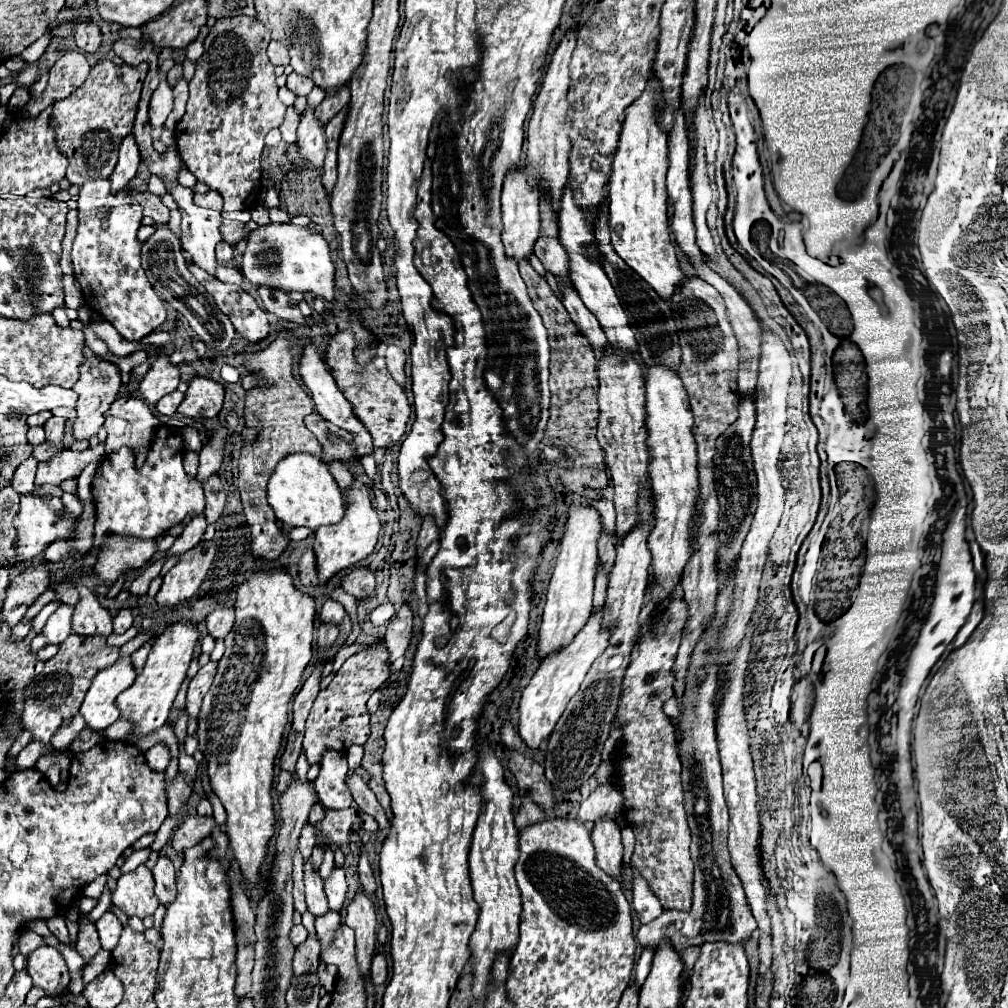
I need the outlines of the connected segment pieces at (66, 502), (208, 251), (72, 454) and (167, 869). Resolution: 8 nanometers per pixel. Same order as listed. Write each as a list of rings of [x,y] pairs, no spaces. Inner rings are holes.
[[[64,493],[61,497],[65,511],[74,515],[75,518],[78,518],[83,511],[83,506],[81,501],[77,498],[76,495],[72,493]]]
[[[177,185],[171,195],[179,203],[181,213],[181,247],[191,255],[191,261],[215,277],[215,245],[221,241],[221,215],[213,209],[203,209],[193,203],[193,191]]]
[[[99,443],[95,449],[87,449],[87,451],[81,451],[81,453],[79,453],[79,451],[65,449],[63,453],[55,455],[53,459],[39,463],[35,485],[37,485],[37,487],[41,487],[41,485],[45,485],[45,483],[59,485],[59,483],[65,481],[65,479],[79,477],[79,473],[81,473],[91,461],[99,461],[99,459],[103,459],[105,455],[107,455],[107,453],[105,453],[105,445],[103,445],[103,443]]]
[[[165,855],[159,857],[159,861],[153,867],[153,877],[155,877],[155,895],[159,897],[159,901],[163,905],[169,905],[177,895],[175,869],[173,869],[173,863],[169,857],[165,857]]]

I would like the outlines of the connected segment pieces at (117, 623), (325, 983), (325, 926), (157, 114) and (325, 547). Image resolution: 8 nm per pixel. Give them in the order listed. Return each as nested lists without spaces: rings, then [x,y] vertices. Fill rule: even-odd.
[[[121,609],[117,617],[113,619],[113,633],[125,633],[133,625],[133,613],[131,609]]]
[[[325,963],[319,965],[319,971],[317,971],[319,979],[321,979],[321,985],[327,989],[327,993],[332,994],[335,990],[335,977],[325,971]]]
[[[331,909],[323,917],[315,919],[315,929],[317,929],[317,935],[321,939],[321,947],[325,947],[325,945],[329,945],[333,941],[333,935],[335,935],[339,925],[341,925],[339,913],[331,911]]]
[[[161,81],[159,87],[155,89],[149,105],[149,123],[159,129],[163,127],[167,115],[173,111],[173,89],[167,81]]]
[[[353,481],[353,487],[351,487],[351,491],[349,491],[349,505],[347,505],[347,509],[345,509],[343,521],[337,523],[337,525],[319,527],[319,529],[315,531],[313,551],[315,551],[315,557],[317,557],[319,585],[325,585],[325,583],[331,581],[339,571],[357,567],[365,557],[369,557],[369,555],[373,553],[375,545],[377,545],[379,529],[381,529],[381,523],[379,523],[377,511],[375,511],[373,505],[371,505],[369,489],[367,489],[363,483]]]

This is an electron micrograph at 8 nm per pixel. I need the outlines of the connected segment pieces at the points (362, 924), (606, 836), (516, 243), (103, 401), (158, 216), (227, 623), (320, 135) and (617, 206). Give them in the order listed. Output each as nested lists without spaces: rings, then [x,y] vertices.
[[[357,893],[353,901],[347,905],[345,923],[357,935],[357,963],[363,975],[367,977],[377,941],[377,917],[375,917],[373,901],[365,893]]]
[[[599,819],[593,827],[593,845],[597,853],[597,865],[623,881],[621,873],[621,859],[623,859],[623,843],[621,843],[621,829],[613,819]]]
[[[523,169],[513,171],[507,175],[505,185],[503,185],[503,245],[505,253],[509,259],[519,261],[529,261],[533,255],[533,245],[539,237],[539,193],[527,185],[527,173]]]
[[[89,361],[81,369],[79,381],[73,385],[78,395],[77,417],[73,439],[91,439],[103,426],[104,412],[117,399],[121,387],[119,369],[107,361]]]
[[[131,191],[131,197],[137,199],[143,207],[143,215],[149,215],[155,219],[157,225],[161,223],[167,223],[169,221],[169,209],[163,205],[161,197],[145,191],[145,193],[137,193],[137,191]]]
[[[215,609],[207,617],[207,631],[213,639],[225,639],[235,623],[235,611],[233,609]]]
[[[305,109],[305,115],[301,117],[299,129],[297,129],[297,147],[305,161],[309,161],[313,167],[319,169],[319,175],[323,175],[323,159],[325,159],[325,129],[315,119],[313,109]]]
[[[655,77],[649,79],[645,93],[627,107],[623,131],[619,137],[619,149],[613,157],[613,173],[609,181],[609,229],[611,245],[617,255],[651,285],[667,303],[675,289],[685,283],[685,275],[679,269],[675,257],[675,245],[669,235],[667,219],[667,135],[659,125],[657,109],[661,109],[659,85]]]

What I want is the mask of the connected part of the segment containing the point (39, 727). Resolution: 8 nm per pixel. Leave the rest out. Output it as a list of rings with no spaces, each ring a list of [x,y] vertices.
[[[69,635],[61,645],[55,657],[45,663],[39,683],[31,683],[25,689],[25,711],[23,711],[23,727],[33,735],[33,741],[41,741],[45,745],[51,743],[51,735],[63,725],[65,719],[71,719],[83,697],[97,675],[97,671],[109,667],[119,659],[119,649],[109,647],[103,637],[79,637]]]

